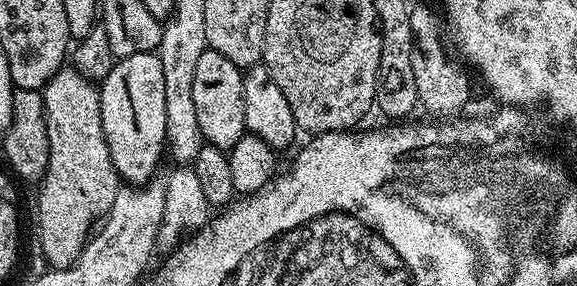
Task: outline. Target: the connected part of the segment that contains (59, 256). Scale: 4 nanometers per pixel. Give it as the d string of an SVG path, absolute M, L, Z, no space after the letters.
M63 66L41 89L50 153L46 175L40 184L42 189L38 192L38 244L51 269L70 268L76 258L80 258L82 247L90 239L96 221L106 215L120 191L120 177L116 166L112 166L108 142L104 138L98 90L99 85L95 81L87 79L73 66Z

